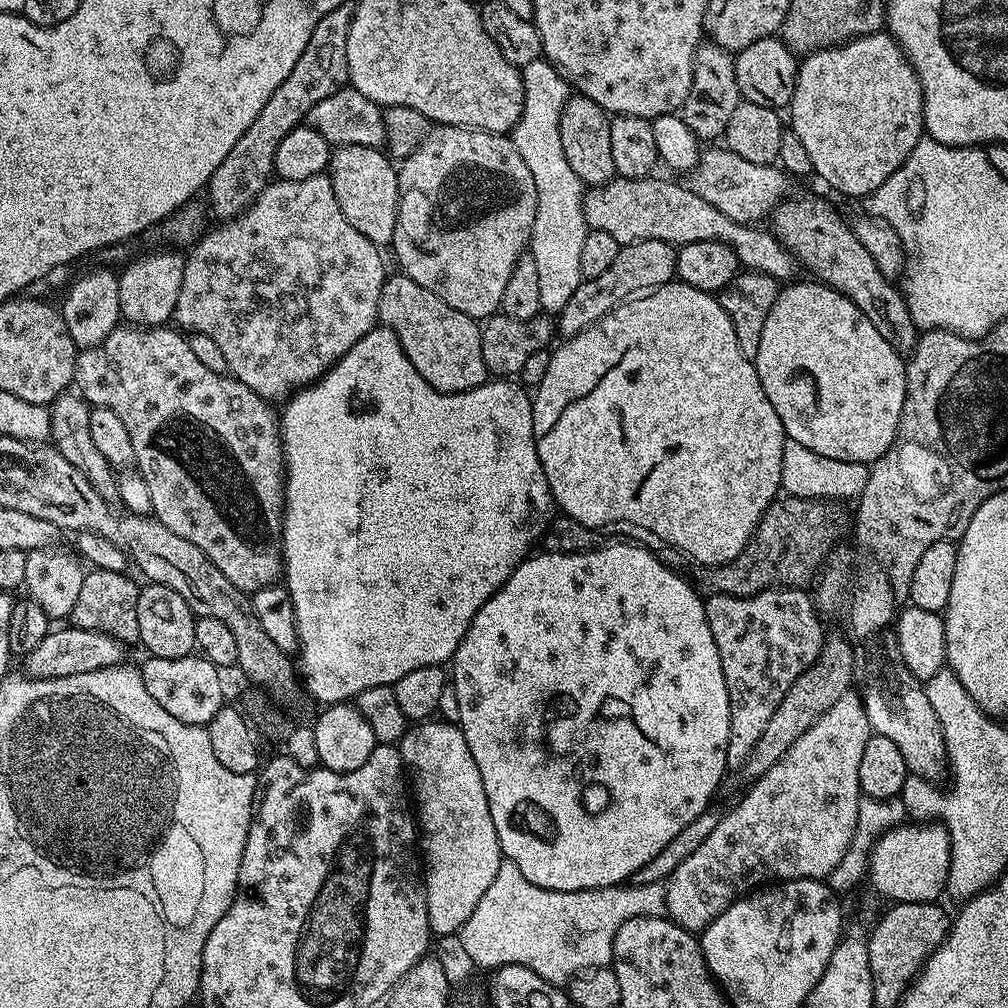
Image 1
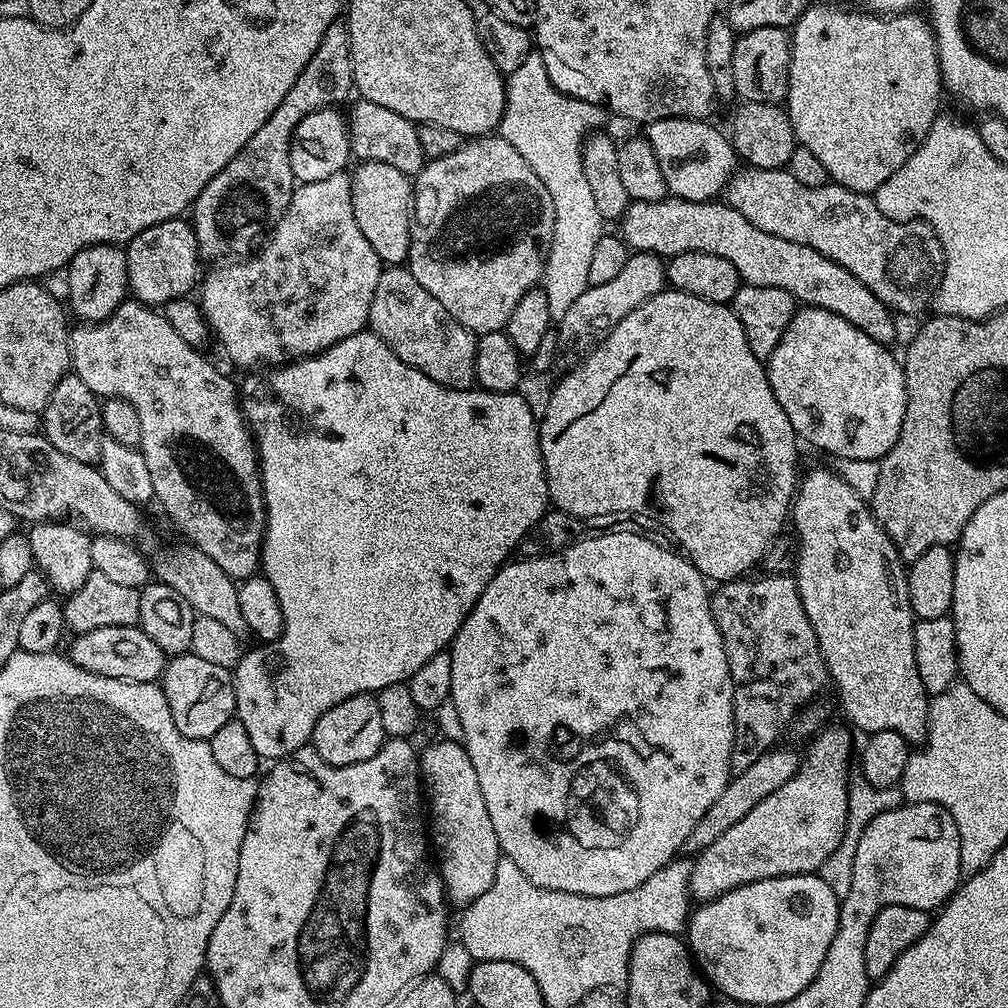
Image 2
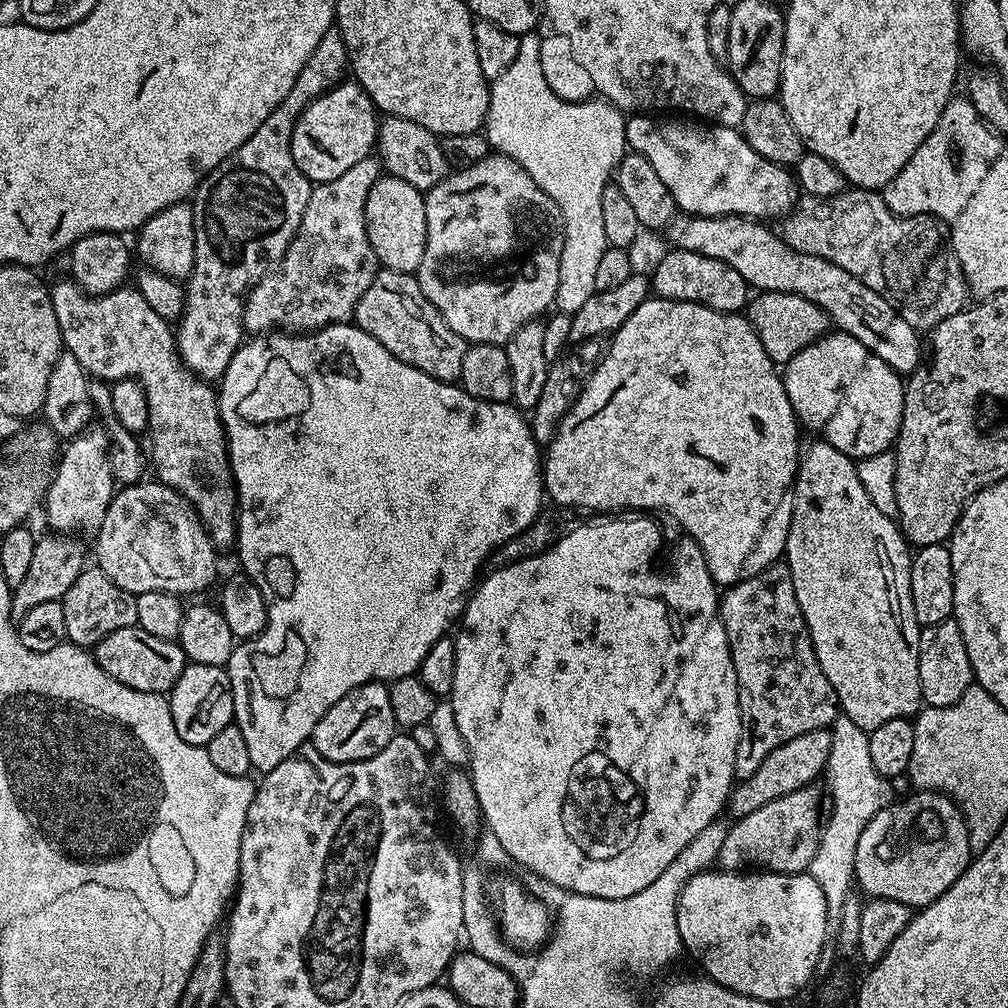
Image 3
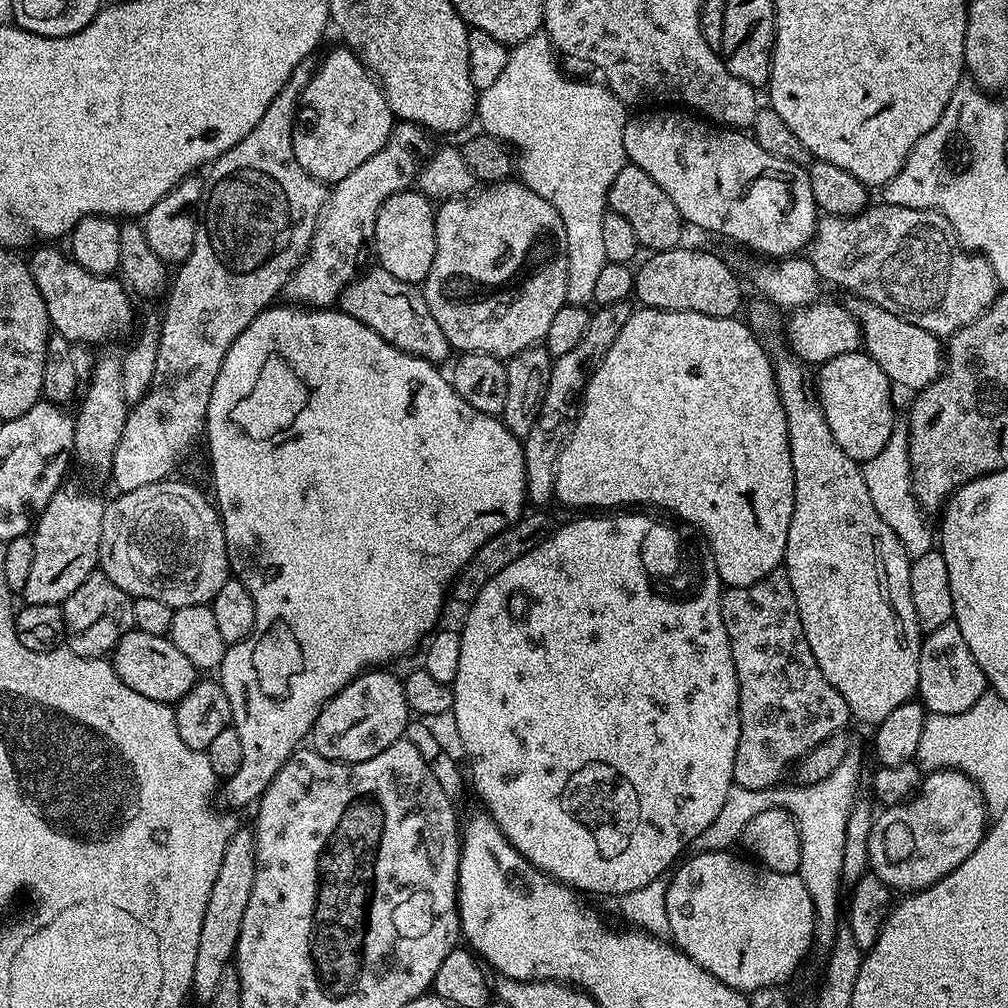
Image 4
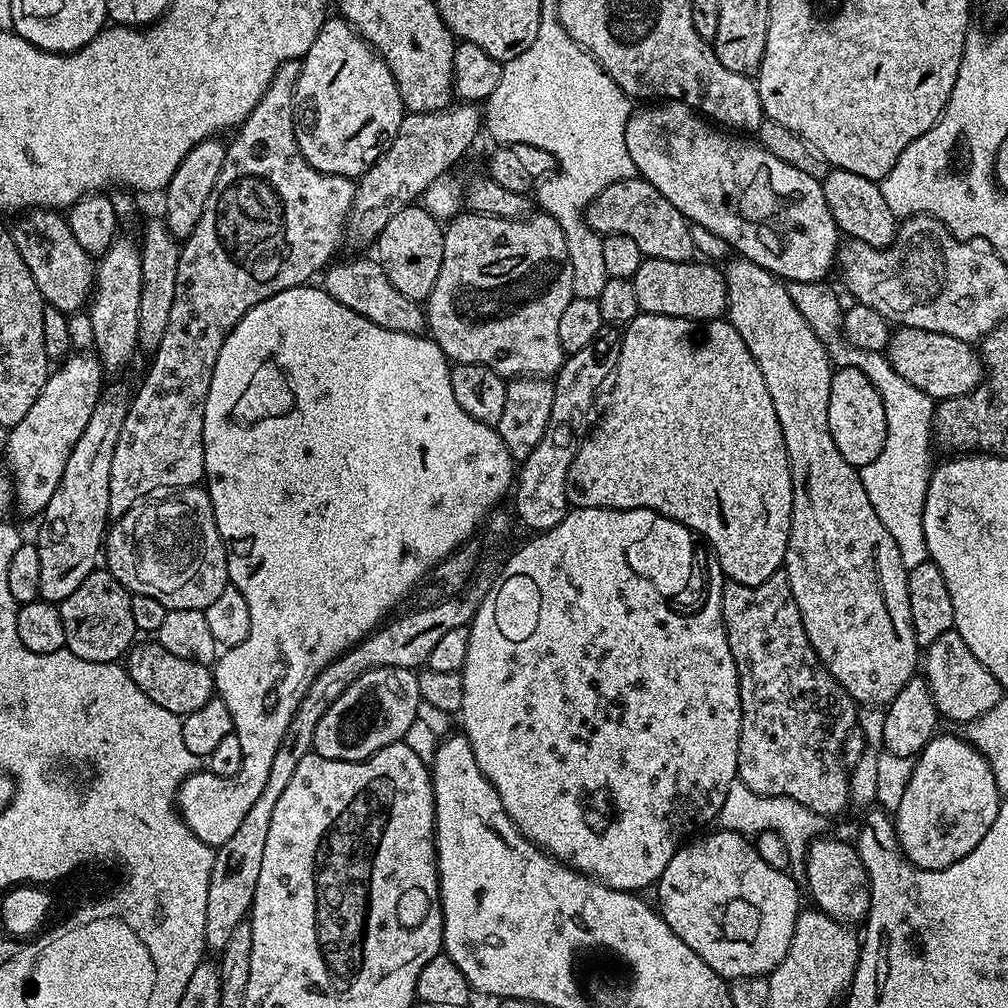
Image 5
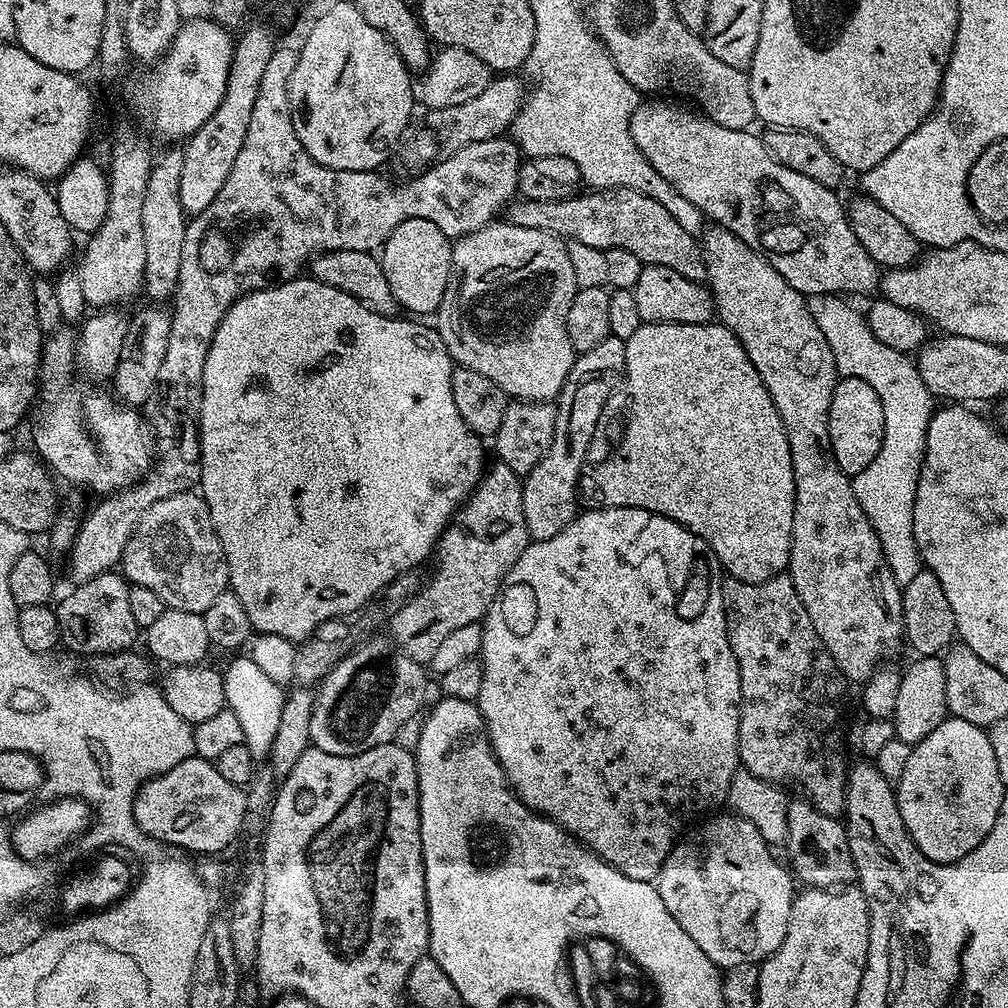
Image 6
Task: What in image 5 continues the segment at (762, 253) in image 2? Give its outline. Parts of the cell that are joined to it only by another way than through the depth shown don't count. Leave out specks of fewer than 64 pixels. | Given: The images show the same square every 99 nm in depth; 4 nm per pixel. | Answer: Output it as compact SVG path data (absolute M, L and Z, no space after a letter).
M897 327L888 339L886 355L890 366L894 366L906 382L918 386L918 390L934 402L973 392L984 378L979 351L969 341L950 338L950 334L938 334L934 330Z

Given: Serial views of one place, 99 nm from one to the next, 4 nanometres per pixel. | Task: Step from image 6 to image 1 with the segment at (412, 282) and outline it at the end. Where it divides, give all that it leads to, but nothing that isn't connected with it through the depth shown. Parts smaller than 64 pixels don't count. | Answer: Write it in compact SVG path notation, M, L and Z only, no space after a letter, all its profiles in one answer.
M337 147L332 154L330 175L334 196L338 198L338 206L342 206L342 214L346 214L346 222L350 222L358 234L366 234L372 244L388 246L396 232L400 209L400 178L397 165L392 165L382 153L380 148Z

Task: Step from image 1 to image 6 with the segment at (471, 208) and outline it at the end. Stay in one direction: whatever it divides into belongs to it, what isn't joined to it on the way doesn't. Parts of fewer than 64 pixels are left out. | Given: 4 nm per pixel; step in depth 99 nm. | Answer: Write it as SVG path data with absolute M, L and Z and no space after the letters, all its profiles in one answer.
M493 222L485 228L479 228L470 234L459 237L453 243L450 282L446 282L446 294L442 294L440 311L435 313L434 324L446 346L446 350L452 355L453 361L459 367L478 370L478 374L490 378L490 382L494 382L494 386L498 386L504 392L504 395L512 400L546 400L552 402L559 396L572 369L572 363L576 361L578 355L570 346L570 334L566 334L566 313L570 311L570 302L574 302L576 290L576 279L570 263L568 245L561 237L555 236L553 232L530 230L526 226L514 226L507 222Z

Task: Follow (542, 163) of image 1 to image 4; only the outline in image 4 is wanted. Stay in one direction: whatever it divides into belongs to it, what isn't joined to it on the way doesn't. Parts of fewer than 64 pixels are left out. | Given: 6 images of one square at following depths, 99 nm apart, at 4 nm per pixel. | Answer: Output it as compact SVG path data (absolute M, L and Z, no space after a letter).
M547 34L531 36L528 40L523 40L522 43L515 45L515 47L513 47L508 53L506 70L502 70L502 75L498 77L498 82L494 82L494 86L490 86L484 92L479 93L478 124L480 120L481 126L484 127L481 129L483 129L487 135L495 136L497 140L503 140L505 144L511 146L513 149L520 148L520 156L518 152L519 179L527 188L534 190L534 194L546 198L546 202L550 202L550 206L554 206L554 210L558 210L558 218L562 218L562 226L566 230L566 250L568 251L566 298L568 299L569 304L588 306L593 303L592 295L594 294L594 286L601 274L602 266L606 263L604 259L604 251L602 250L602 222L604 221L604 213L608 203L608 191L614 182L614 178L618 178L618 174L624 169L626 163L624 147L622 146L622 134L624 133L624 121L626 119L626 105L624 101L619 100L619 98L603 83L597 82L597 84L587 84L584 80L571 80L571 78L560 69L559 62L561 63L558 59L558 53L556 49L553 48Z

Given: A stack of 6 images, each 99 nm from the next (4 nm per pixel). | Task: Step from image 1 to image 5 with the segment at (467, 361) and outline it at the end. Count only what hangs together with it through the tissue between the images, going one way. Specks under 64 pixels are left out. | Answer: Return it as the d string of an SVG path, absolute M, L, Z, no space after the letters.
M344 260L341 264L333 263L323 273L322 287L342 306L354 310L354 314L362 314L362 318L370 318L378 326L386 330L394 330L402 334L420 334L426 328L426 312L417 301L406 298L399 290L394 290L394 282L386 278L384 268L375 260Z

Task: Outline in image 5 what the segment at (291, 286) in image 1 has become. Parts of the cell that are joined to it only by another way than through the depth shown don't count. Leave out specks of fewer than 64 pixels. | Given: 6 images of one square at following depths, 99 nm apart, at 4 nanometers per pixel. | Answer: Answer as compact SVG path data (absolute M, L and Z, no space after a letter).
M456 102L439 112L405 114L390 146L359 177L346 225L347 239L353 240L360 248L375 245L386 222L390 222L398 210L413 207L423 197L430 182L451 173L452 167L467 154L479 132L482 132L482 112L472 102Z

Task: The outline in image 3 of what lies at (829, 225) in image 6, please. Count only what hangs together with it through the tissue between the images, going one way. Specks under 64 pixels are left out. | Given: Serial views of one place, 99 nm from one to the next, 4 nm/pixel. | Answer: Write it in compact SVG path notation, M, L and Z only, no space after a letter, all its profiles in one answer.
M632 114L624 121L628 148L642 154L654 166L658 178L674 198L677 209L689 216L747 216L761 222L783 218L798 199L796 177L783 164L775 164L758 154L735 128L709 124L696 118L675 120L672 114Z

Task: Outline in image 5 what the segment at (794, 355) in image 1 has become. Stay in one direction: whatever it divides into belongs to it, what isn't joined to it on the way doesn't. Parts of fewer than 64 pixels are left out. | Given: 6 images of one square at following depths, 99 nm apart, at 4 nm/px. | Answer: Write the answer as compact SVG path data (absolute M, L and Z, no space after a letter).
M836 368L833 371L828 425L834 446L838 446L838 454L842 454L842 458L846 458L846 462L853 464L857 470L882 454L882 446L886 442L886 410L874 382L870 382L862 370Z

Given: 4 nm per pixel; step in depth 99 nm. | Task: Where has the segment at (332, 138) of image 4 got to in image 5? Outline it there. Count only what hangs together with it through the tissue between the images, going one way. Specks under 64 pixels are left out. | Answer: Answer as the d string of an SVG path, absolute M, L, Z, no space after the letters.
M343 18L335 19L325 19L324 25L320 27L320 33L314 42L314 46L310 46L310 50L300 60L300 77L294 94L294 134L302 154L306 158L306 162L310 162L310 166L314 166L319 172L325 172L326 174L359 178L390 146L390 142L398 134L398 126L406 114L406 109L402 98L398 94L398 86L394 82L394 74L390 74L390 70L386 66L384 59L381 58L380 53L368 41L360 39L359 32L347 20Z

